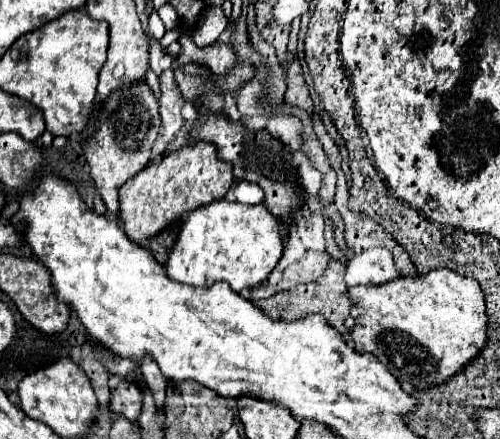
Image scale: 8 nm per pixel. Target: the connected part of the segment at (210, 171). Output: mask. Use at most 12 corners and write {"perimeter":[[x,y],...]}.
{"perimeter":[[192,142],[120,190],[128,238],[224,198],[232,166]]}

